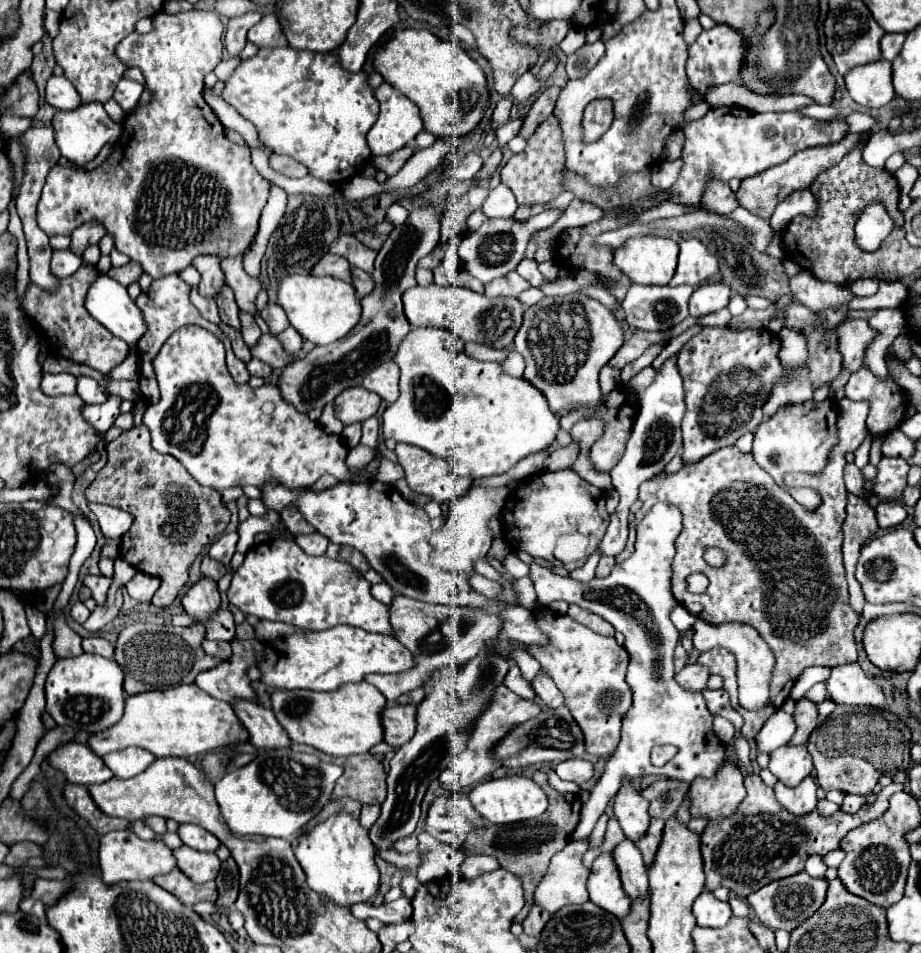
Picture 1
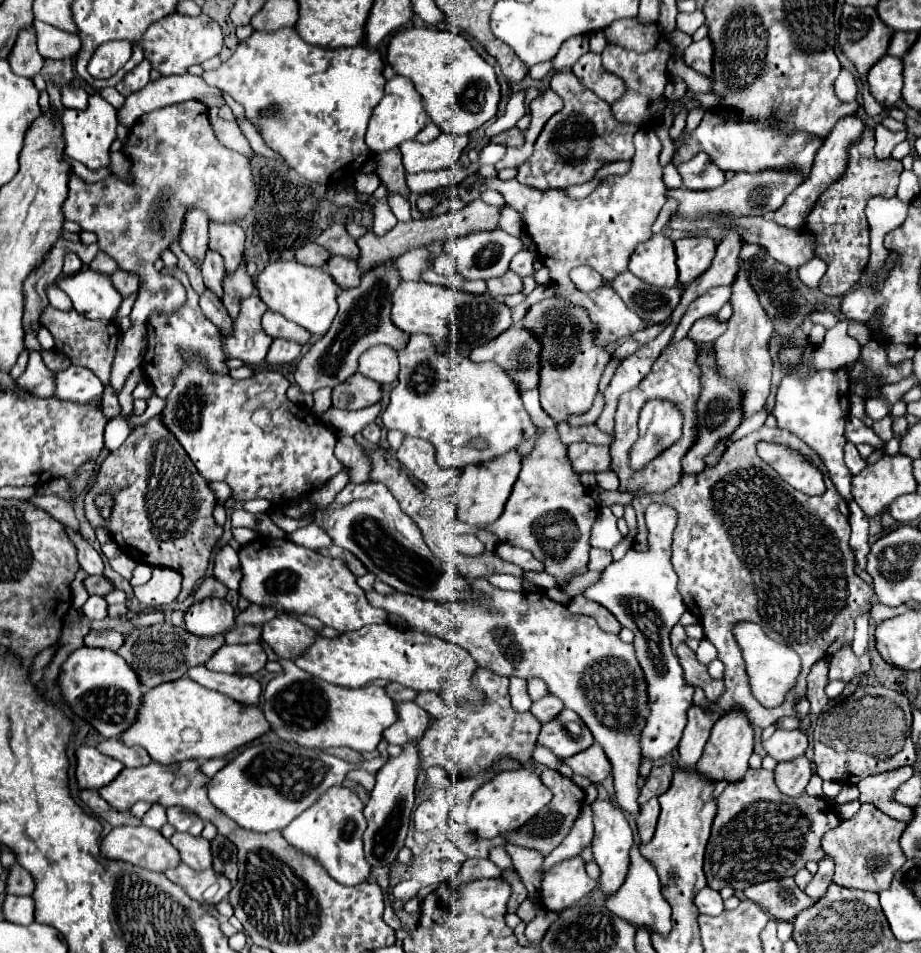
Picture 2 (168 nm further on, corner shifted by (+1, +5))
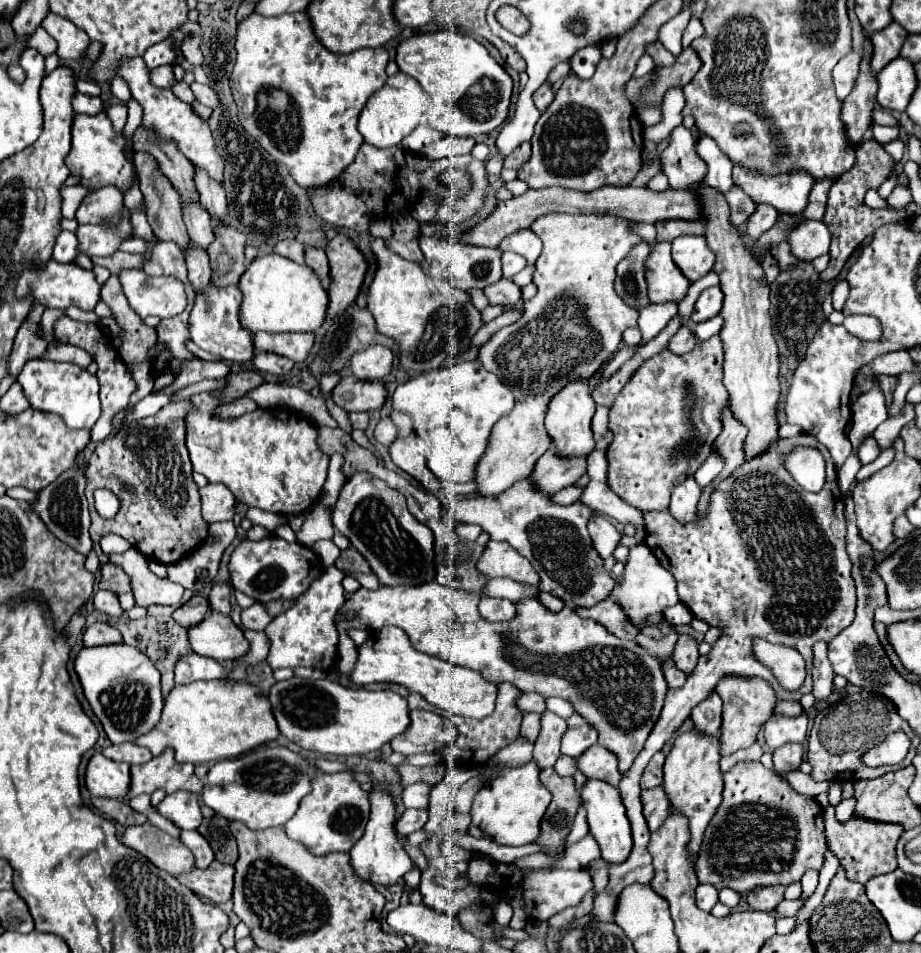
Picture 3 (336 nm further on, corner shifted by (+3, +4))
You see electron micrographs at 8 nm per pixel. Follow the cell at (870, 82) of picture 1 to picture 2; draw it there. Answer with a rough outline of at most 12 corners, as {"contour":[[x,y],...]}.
{"contour":[[886,55],[868,71],[872,97],[900,99],[902,59]]}

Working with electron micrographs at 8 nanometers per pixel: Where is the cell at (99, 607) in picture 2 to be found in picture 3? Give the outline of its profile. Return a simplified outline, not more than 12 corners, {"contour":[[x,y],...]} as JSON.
{"contour":[[110,590],[94,594],[94,608],[122,616],[118,596]]}

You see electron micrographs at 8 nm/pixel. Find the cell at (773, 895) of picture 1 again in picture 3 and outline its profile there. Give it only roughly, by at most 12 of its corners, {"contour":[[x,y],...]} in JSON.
{"contour":[[784,886],[750,890],[752,910],[772,912],[784,900]]}

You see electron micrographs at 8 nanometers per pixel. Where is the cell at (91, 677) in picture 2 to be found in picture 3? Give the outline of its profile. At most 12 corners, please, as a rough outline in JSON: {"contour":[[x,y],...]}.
{"contour":[[124,642],[74,668],[112,744],[160,722],[160,672]]}

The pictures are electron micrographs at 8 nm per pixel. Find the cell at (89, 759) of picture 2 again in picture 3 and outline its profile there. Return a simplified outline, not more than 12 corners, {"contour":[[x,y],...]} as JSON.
{"contour":[[96,754],[86,788],[100,798],[126,798],[130,766]]}

